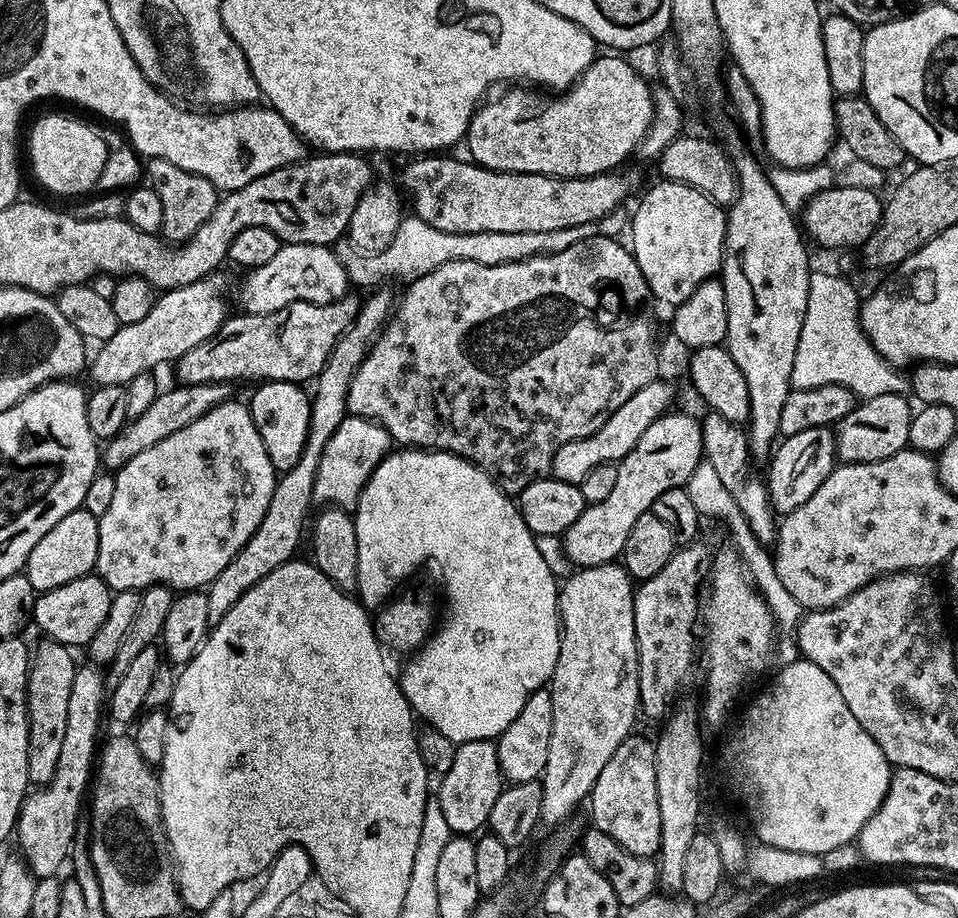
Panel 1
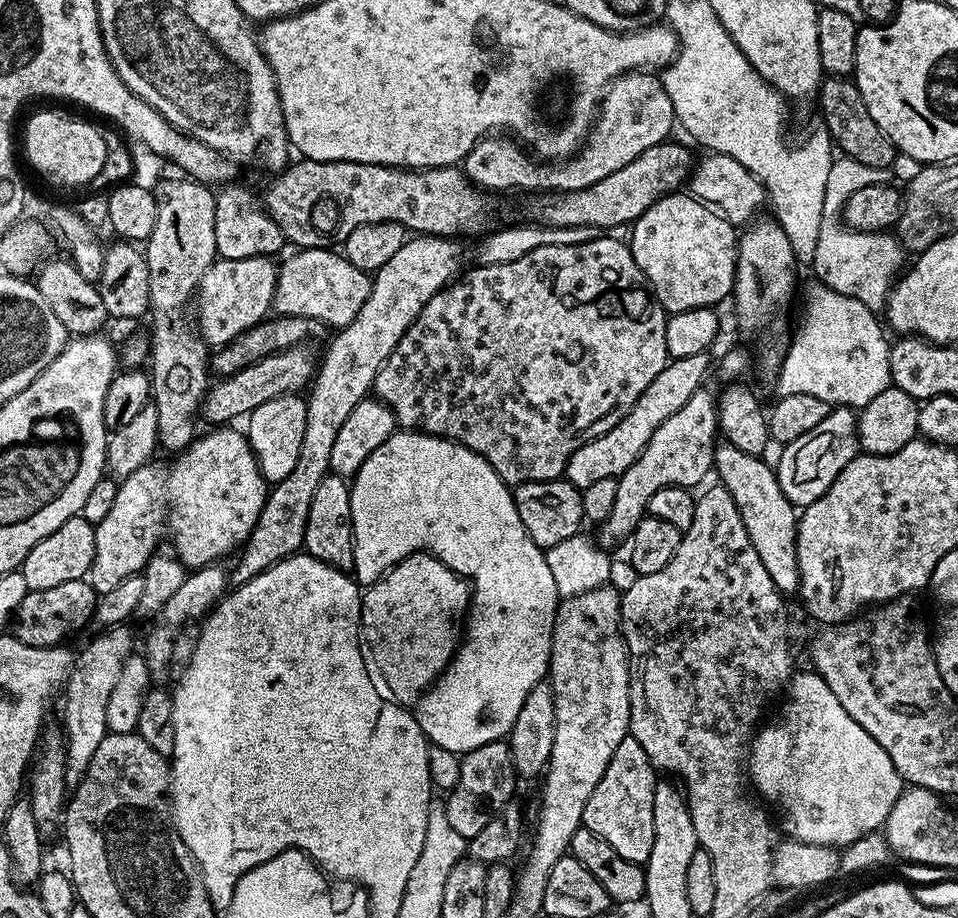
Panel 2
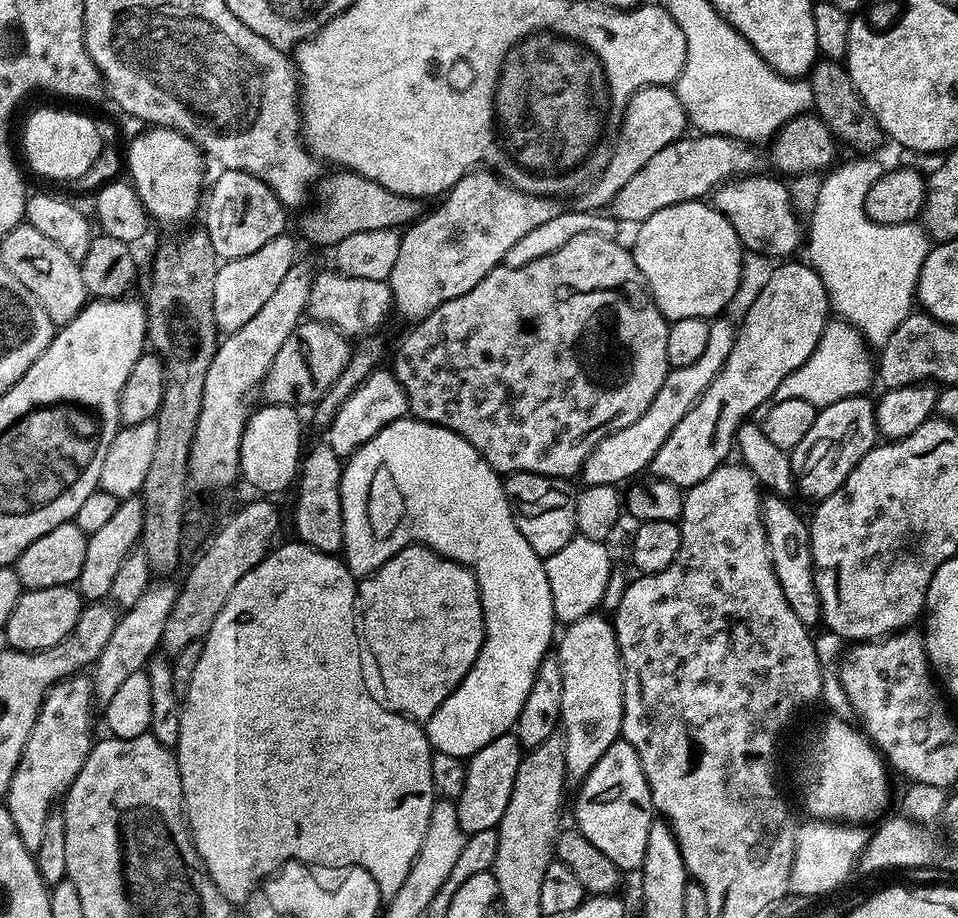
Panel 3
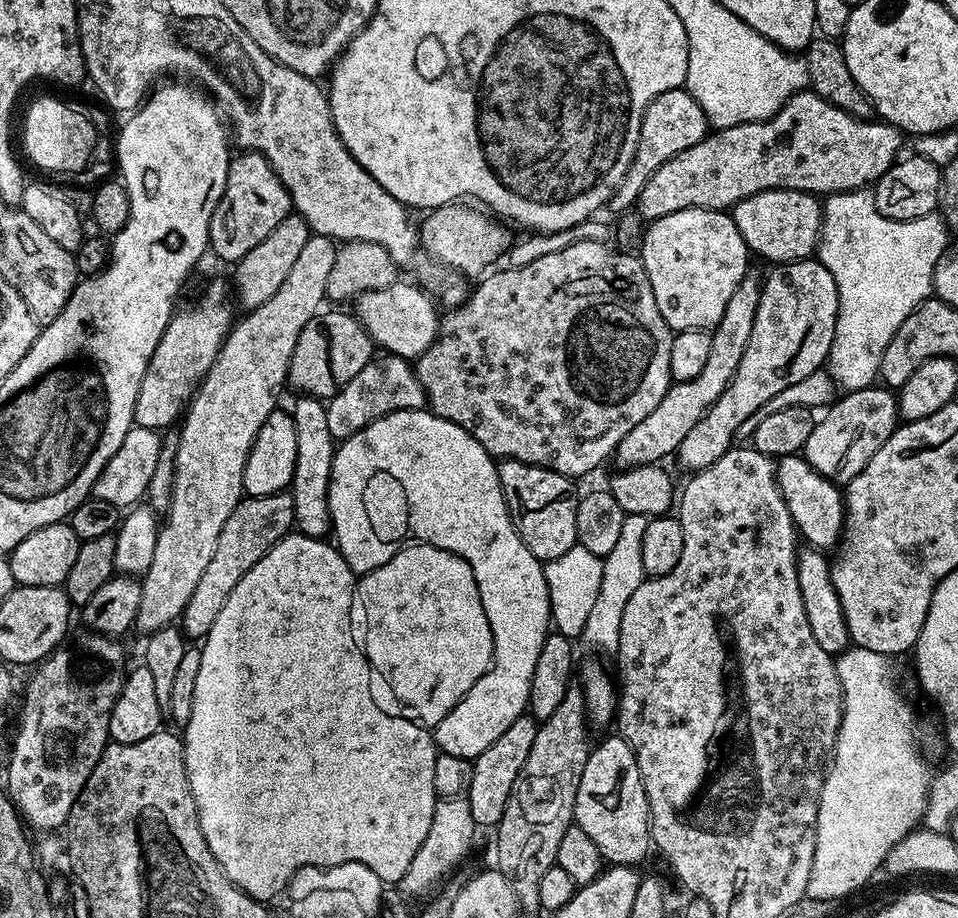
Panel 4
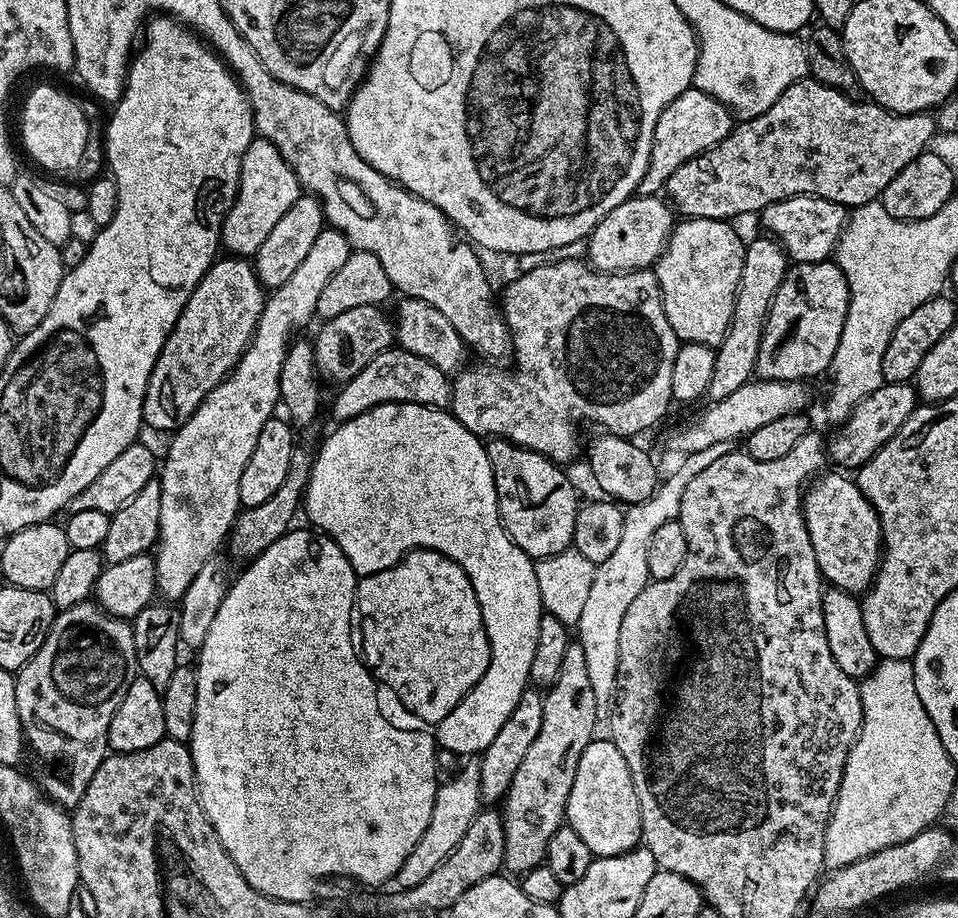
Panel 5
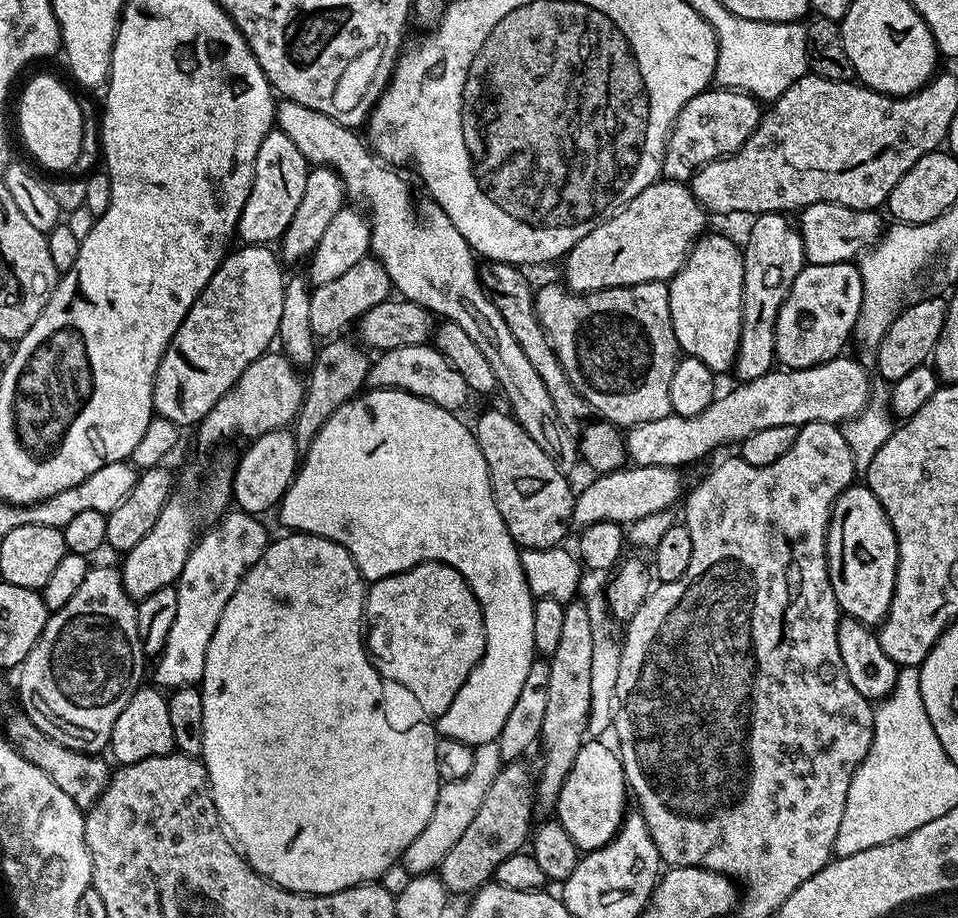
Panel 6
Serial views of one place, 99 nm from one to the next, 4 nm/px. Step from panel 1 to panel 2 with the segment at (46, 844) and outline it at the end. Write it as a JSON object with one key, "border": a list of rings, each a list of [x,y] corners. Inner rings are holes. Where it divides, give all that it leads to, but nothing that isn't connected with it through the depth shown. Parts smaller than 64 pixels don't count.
{"border":[[[127,627],[109,628],[101,631],[97,640],[92,640],[80,650],[76,665],[68,676],[68,682],[62,689],[64,696],[64,730],[66,735],[66,776],[68,786],[74,786],[86,774],[86,766],[90,766],[90,758],[94,758],[94,750],[98,750],[102,738],[109,734],[106,726],[106,706],[110,702],[110,694],[118,677],[122,674],[122,666],[134,655],[132,636]]]}

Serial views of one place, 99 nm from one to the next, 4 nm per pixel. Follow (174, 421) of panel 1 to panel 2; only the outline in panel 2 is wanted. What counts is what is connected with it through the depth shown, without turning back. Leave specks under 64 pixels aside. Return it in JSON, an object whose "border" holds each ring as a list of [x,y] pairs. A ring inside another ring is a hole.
{"border":[[[311,343],[295,344],[281,352],[263,356],[253,364],[247,364],[242,370],[217,379],[204,393],[202,416],[212,426],[228,426],[239,418],[247,417],[262,402],[270,402],[270,398],[300,394],[311,385],[318,367],[318,352],[312,349]]]}

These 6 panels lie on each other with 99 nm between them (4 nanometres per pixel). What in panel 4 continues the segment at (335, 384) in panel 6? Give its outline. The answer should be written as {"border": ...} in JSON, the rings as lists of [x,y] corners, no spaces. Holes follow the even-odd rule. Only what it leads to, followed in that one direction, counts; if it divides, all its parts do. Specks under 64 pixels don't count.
{"border":[[[288,490],[265,496],[245,495],[240,504],[230,510],[230,518],[226,518],[226,526],[222,526],[222,534],[218,534],[214,555],[210,557],[206,571],[202,574],[194,594],[190,594],[190,602],[186,602],[186,610],[178,621],[189,641],[200,642],[207,637],[208,631],[214,626],[214,618],[218,618],[222,606],[226,606],[226,598],[230,598],[230,590],[234,590],[234,586],[238,586],[238,582],[246,578],[249,570],[283,536],[293,531],[295,523],[294,498]]]}

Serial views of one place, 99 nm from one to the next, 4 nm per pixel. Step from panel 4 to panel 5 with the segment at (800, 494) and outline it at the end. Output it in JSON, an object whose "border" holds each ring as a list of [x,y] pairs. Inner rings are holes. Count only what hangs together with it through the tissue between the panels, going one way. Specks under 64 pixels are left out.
{"border":[[[840,470],[825,471],[817,475],[807,485],[804,493],[804,521],[810,534],[810,546],[814,546],[814,558],[818,562],[821,577],[831,587],[841,588],[843,592],[863,594],[872,587],[876,572],[880,568],[884,539],[880,533],[880,519],[874,510],[872,501],[866,499],[851,475]]]}

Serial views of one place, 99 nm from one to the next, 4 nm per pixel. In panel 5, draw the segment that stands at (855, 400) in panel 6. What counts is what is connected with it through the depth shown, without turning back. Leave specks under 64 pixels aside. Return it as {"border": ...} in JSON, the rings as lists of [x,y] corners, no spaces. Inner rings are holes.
{"border":[[[753,378],[748,383],[738,386],[734,394],[726,394],[726,398],[713,400],[708,409],[697,420],[684,424],[672,437],[668,444],[679,454],[687,454],[707,449],[714,442],[729,440],[741,441],[758,426],[766,426],[766,422],[774,422],[774,418],[782,418],[786,414],[804,412],[808,404],[809,385],[802,380],[761,380]]]}

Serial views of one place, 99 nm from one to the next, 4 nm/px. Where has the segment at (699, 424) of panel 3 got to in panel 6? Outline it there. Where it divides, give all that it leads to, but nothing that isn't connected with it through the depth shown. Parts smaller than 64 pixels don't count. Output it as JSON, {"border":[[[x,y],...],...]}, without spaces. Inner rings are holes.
{"border":[[[805,263],[798,278],[794,278],[794,286],[790,286],[790,294],[786,302],[782,302],[782,310],[778,310],[778,322],[774,334],[776,364],[784,368],[809,368],[818,366],[822,362],[830,362],[841,355],[845,351],[844,343],[853,339],[855,323],[858,322],[862,304],[862,278],[859,267],[855,263],[831,264],[830,266]]]}

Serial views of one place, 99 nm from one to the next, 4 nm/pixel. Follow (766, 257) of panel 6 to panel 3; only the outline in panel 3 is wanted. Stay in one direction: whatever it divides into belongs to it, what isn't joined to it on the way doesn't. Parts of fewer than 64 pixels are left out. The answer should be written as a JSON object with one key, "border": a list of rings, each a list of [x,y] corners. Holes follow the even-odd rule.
{"border":[[[716,318],[711,321],[710,338],[706,341],[706,350],[691,366],[682,366],[669,371],[667,378],[662,382],[662,390],[654,394],[654,402],[646,406],[646,414],[642,414],[642,418],[602,438],[602,442],[598,442],[594,450],[590,450],[582,469],[585,485],[610,486],[615,484],[620,486],[625,482],[635,481],[641,475],[639,472],[643,468],[644,471],[651,469],[654,454],[658,454],[662,442],[670,438],[670,430],[674,430],[674,426],[678,426],[678,422],[686,418],[686,414],[695,406],[698,398],[702,398],[710,382],[718,378],[722,366],[726,366],[726,358],[730,358],[730,349],[734,346],[737,325],[724,319]]]}

